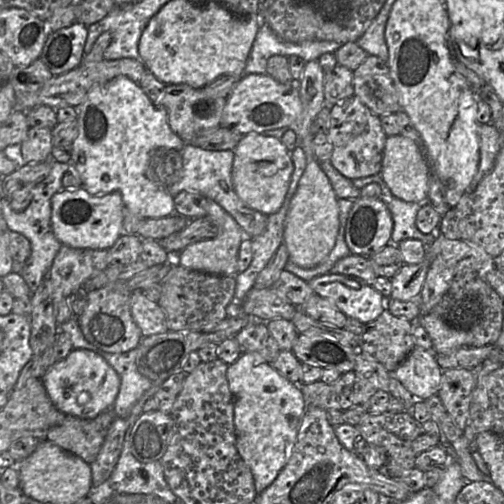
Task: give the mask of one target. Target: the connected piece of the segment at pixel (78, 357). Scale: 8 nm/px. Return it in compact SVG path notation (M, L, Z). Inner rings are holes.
M73 349L64 359L56 361L43 375L42 382L53 404L64 414L93 419L112 407L120 387L118 373L104 358L87 349Z

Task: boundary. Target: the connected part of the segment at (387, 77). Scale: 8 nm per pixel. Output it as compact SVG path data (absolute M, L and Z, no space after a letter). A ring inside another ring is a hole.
M368 55L353 71L353 89L354 96L377 116L402 110L388 65L376 56Z

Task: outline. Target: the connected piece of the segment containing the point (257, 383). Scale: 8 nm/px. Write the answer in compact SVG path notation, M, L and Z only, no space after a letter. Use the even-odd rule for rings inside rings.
M244 352L227 367L233 395L236 448L250 468L257 494L265 490L288 462L305 413L299 385L290 382L257 352Z

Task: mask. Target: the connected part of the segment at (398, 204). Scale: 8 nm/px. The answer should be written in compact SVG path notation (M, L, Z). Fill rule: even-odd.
M380 174L355 179L352 182L359 190L373 182L380 185L380 199L387 205L393 218L390 244L397 245L405 239L417 239L428 246L435 239L435 234L424 234L416 226L417 212L423 206L429 204L428 202L406 202L396 198L385 185Z

